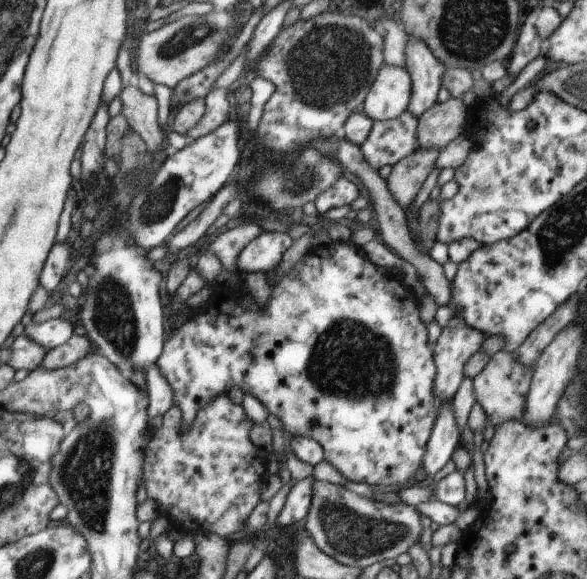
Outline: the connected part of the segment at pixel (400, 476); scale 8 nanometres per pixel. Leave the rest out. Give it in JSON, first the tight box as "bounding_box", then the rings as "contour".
{"bounding_box":[156,241,440,489],"contour":[[[335,241],[329,245],[317,244],[289,272],[285,272],[275,286],[270,286],[271,298],[265,306],[259,306],[254,298],[244,306],[237,306],[242,295],[237,296],[234,286],[221,284],[211,287],[210,300],[203,308],[196,310],[183,321],[177,321],[156,363],[159,372],[171,386],[174,407],[182,413],[182,432],[189,432],[199,410],[206,408],[220,395],[225,395],[233,386],[238,386],[245,395],[250,393],[263,404],[268,413],[275,415],[283,423],[283,430],[287,435],[313,438],[323,448],[324,460],[333,465],[347,480],[357,483],[367,482],[375,486],[391,486],[393,489],[409,482],[422,467],[426,445],[440,408],[439,403],[434,400],[436,374],[434,350],[427,344],[428,330],[425,330],[425,326],[419,320],[419,310],[415,302],[417,296],[413,294],[413,302],[409,310],[409,290],[403,286],[403,306],[401,306],[401,296],[399,294],[393,296],[391,290],[387,288],[385,272],[388,271],[385,267],[369,262],[351,241],[347,243]]]}

